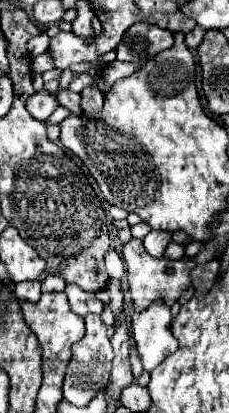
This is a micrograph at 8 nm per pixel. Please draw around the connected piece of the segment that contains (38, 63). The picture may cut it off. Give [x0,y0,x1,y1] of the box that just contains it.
[31,52,55,74]

